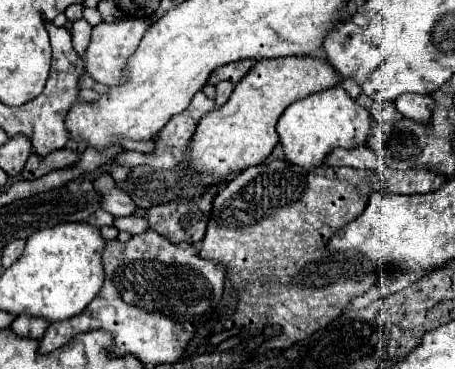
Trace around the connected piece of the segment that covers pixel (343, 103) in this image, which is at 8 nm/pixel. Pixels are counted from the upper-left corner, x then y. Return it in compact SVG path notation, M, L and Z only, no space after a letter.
M334 85L330 89L318 91L314 95L304 97L302 101L292 103L282 117L278 119L278 135L284 145L286 159L294 165L302 167L320 167L322 159L334 147L360 147L366 145L370 137L372 115L366 107L356 105L356 101L340 87Z

